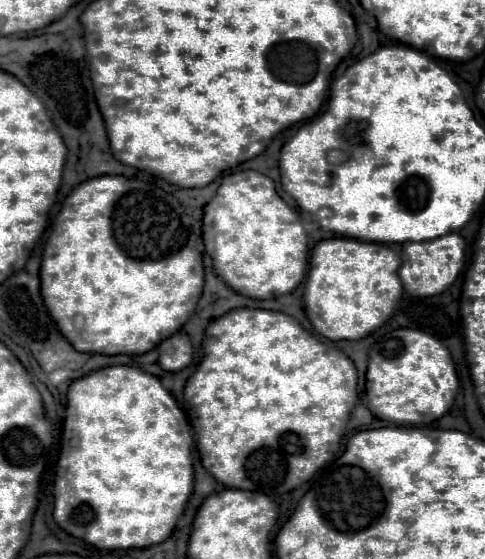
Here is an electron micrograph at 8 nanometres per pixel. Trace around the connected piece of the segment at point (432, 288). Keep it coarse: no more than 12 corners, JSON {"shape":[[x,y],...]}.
{"shape":[[462,239],[406,243],[398,271],[414,297],[442,293],[462,269]]}

